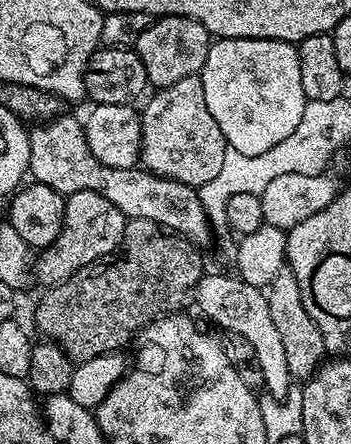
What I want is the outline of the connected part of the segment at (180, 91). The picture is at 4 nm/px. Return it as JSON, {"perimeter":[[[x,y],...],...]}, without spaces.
{"perimeter":[[[199,75],[182,78],[174,86],[161,88],[147,97],[148,105],[140,112],[142,142],[139,163],[155,176],[199,190],[222,170],[226,151],[224,135],[206,106],[206,94]]]}

